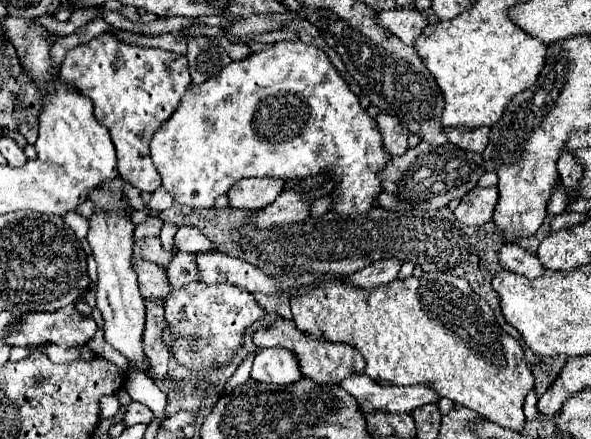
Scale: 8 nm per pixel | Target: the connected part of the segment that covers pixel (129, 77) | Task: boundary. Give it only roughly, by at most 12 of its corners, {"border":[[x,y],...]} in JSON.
{"border":[[104,32],[62,82],[94,104],[124,182],[160,188],[150,138],[190,86],[186,56]]}

